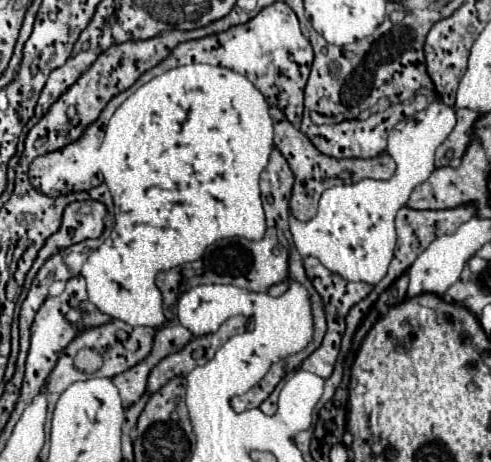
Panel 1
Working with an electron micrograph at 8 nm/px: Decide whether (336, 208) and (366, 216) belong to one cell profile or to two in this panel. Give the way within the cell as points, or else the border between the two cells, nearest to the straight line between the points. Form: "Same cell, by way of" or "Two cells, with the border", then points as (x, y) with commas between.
Same cell, by way of (351, 210)

